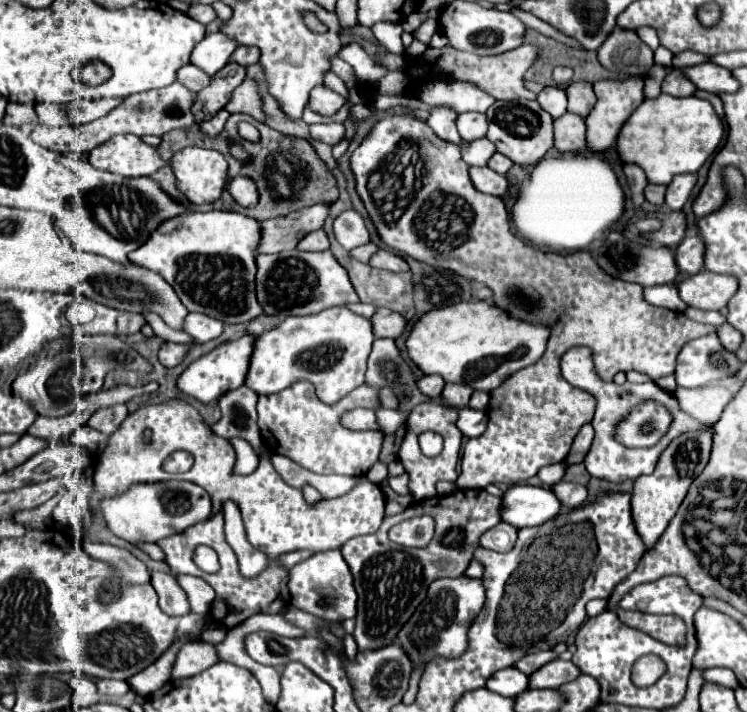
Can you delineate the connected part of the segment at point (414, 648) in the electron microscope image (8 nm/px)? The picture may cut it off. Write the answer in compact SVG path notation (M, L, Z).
M456 577L456 579L436 579L430 589L428 597L420 603L416 613L398 633L398 643L410 655L414 663L424 659L426 663L436 657L460 657L468 647L468 627L472 619L484 607L484 585L480 579L472 577Z

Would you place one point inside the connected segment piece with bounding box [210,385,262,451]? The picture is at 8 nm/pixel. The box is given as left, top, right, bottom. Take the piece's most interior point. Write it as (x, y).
(239, 417)

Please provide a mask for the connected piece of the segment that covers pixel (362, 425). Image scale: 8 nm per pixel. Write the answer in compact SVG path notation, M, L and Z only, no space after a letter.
M354 409L344 415L342 423L348 429L378 429L376 415L372 409Z

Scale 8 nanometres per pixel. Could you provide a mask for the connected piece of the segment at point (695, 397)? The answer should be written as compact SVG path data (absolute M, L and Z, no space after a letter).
M708 385L700 389L676 389L680 407L706 425L714 425L720 419L722 409L730 401L730 391L722 385Z

